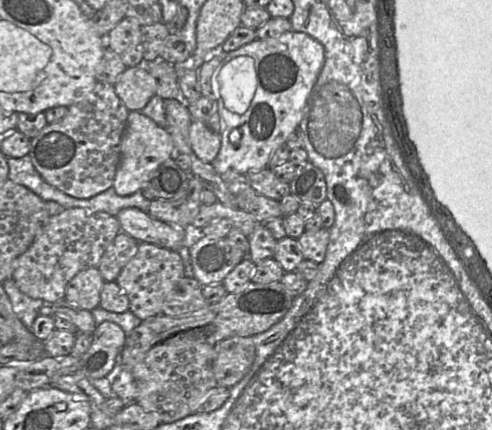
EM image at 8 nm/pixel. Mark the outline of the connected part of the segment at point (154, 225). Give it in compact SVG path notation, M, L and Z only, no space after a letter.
M134 207L124 208L116 218L121 231L139 242L147 242L172 250L183 246L184 228L157 220L148 212Z

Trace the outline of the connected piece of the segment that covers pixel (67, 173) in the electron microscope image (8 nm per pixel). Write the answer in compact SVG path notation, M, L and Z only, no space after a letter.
M98 81L81 101L68 107L66 115L46 125L30 140L30 157L34 168L51 186L75 198L91 198L112 187L120 162L120 143L129 110L115 93L114 85Z

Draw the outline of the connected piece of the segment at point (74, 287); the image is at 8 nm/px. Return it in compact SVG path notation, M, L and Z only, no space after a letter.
M97 267L83 269L68 282L64 299L81 309L92 311L100 305L100 293L104 283Z

